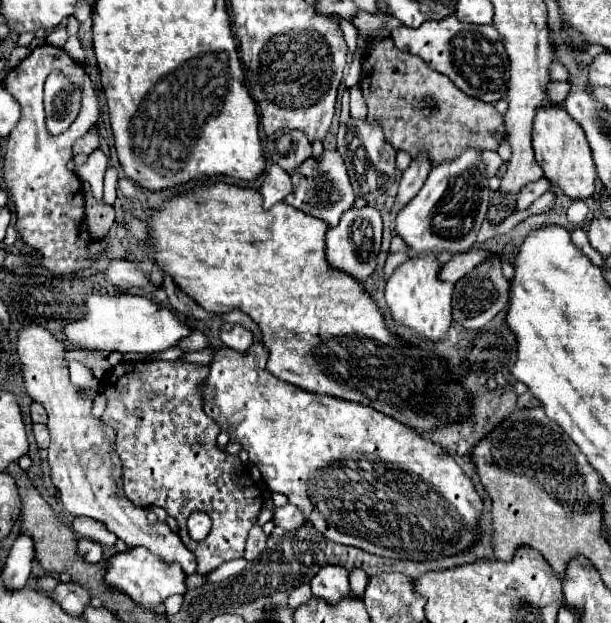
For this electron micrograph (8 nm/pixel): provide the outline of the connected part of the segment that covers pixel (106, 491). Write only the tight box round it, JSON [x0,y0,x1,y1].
[17,326,197,574]

